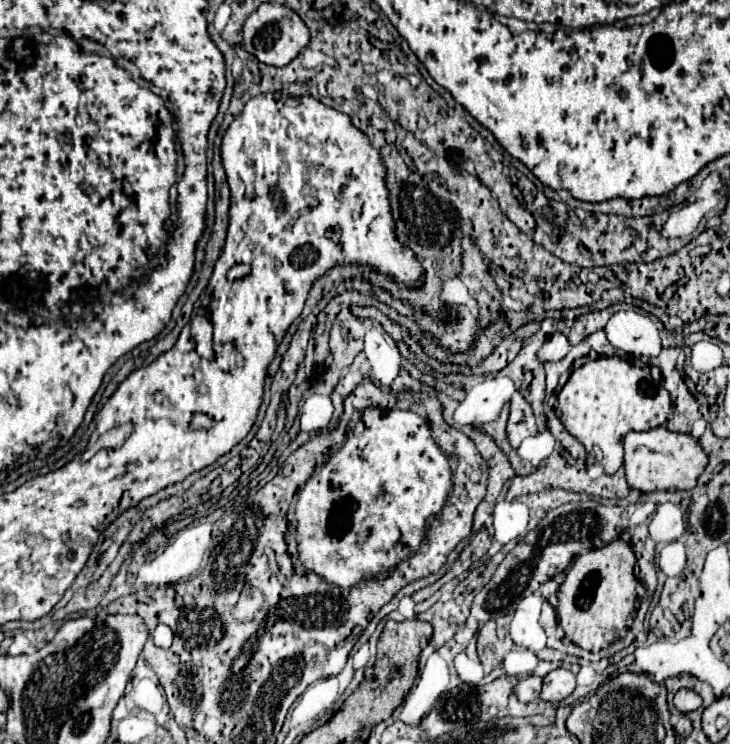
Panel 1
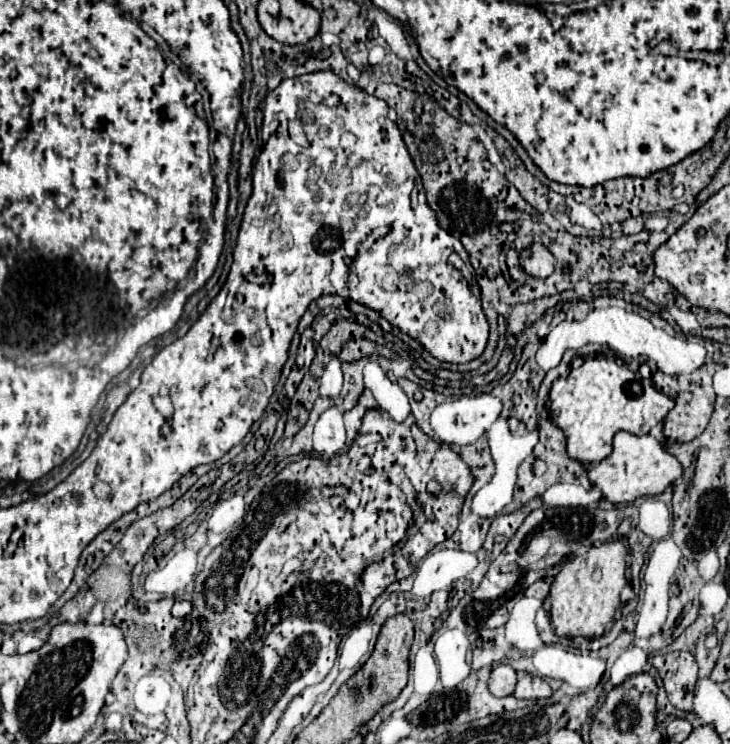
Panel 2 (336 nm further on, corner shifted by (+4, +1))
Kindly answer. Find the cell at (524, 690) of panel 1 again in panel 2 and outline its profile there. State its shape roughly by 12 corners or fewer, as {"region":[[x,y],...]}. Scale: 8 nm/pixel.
{"region":[[510,665],[492,669],[488,689],[494,697],[514,693],[516,671]]}

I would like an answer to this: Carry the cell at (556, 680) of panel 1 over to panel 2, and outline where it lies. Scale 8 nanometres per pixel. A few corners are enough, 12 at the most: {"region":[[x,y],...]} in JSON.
{"region":[[518,677],[516,699],[542,699],[552,689],[542,677]]}

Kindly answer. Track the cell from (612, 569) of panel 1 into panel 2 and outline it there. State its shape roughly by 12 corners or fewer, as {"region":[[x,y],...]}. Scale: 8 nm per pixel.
{"region":[[592,547],[550,585],[560,637],[600,637],[626,585],[626,547]]}

